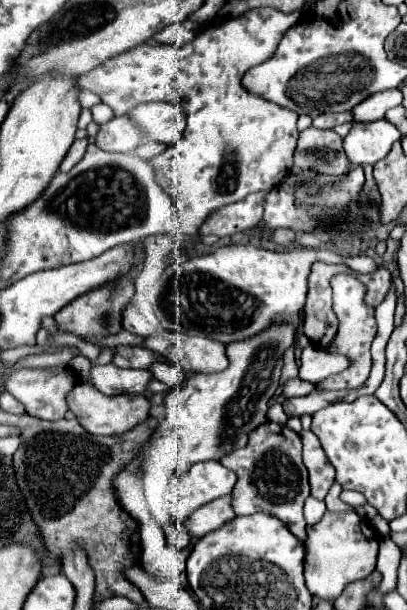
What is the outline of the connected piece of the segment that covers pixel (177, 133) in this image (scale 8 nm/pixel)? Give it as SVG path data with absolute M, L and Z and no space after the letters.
M149 102L129 112L129 118L153 140L173 146L185 130L185 114L177 104Z

